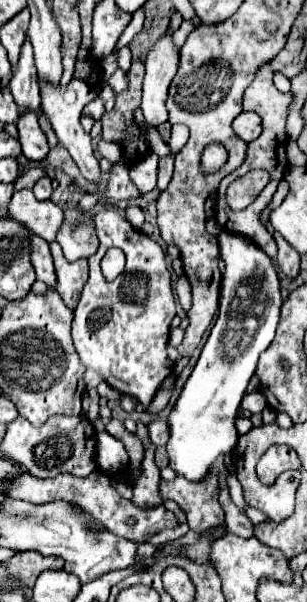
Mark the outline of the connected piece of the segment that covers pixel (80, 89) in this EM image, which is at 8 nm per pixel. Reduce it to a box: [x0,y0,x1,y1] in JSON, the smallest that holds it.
[41,79,101,183]

